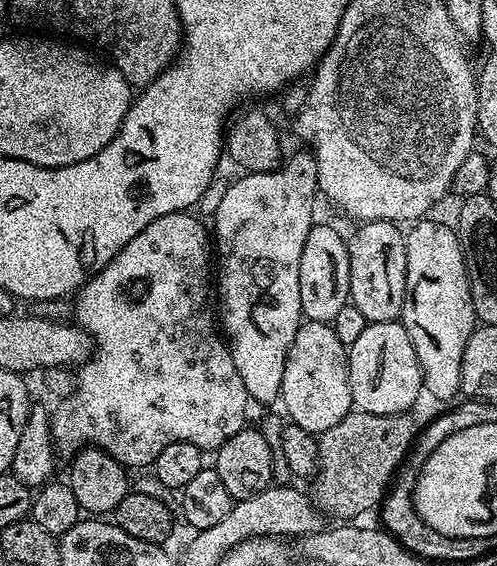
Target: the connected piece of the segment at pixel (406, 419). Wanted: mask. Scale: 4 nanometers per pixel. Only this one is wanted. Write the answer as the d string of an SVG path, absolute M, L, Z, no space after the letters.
M353 410L337 426L318 433L319 467L313 477L315 485L309 488L315 507L328 517L336 516L339 522L351 522L370 508L378 509L415 443L417 424L415 428L413 417L406 412L369 414Z

